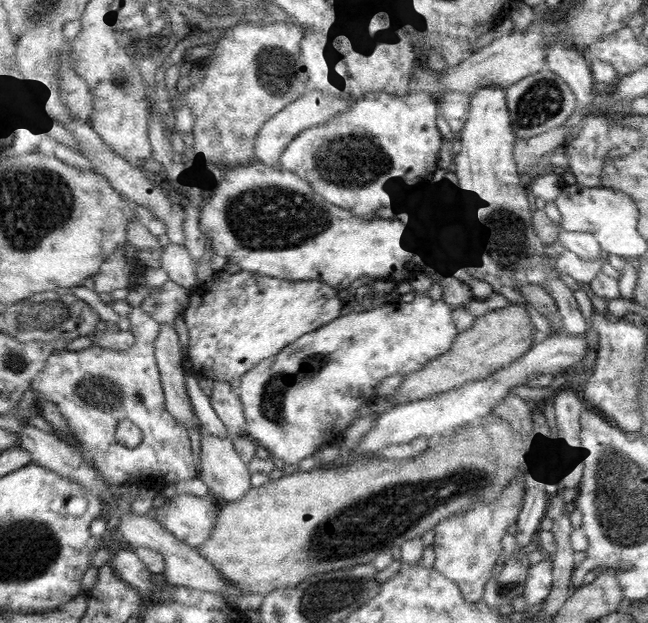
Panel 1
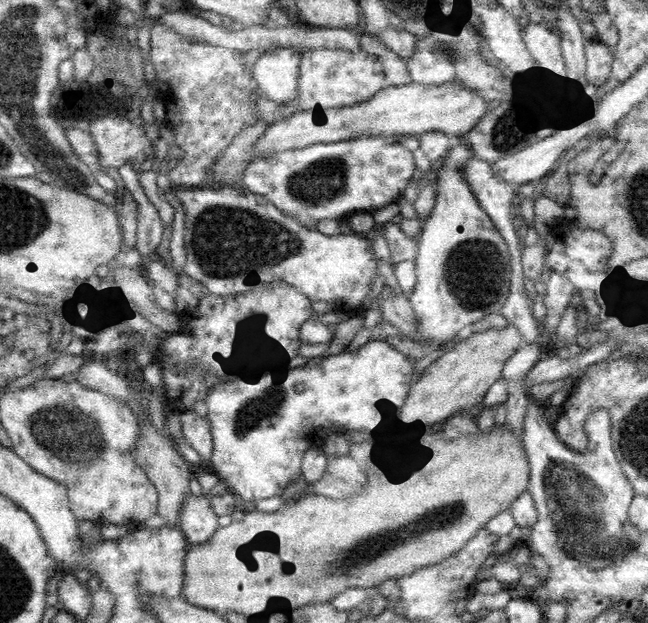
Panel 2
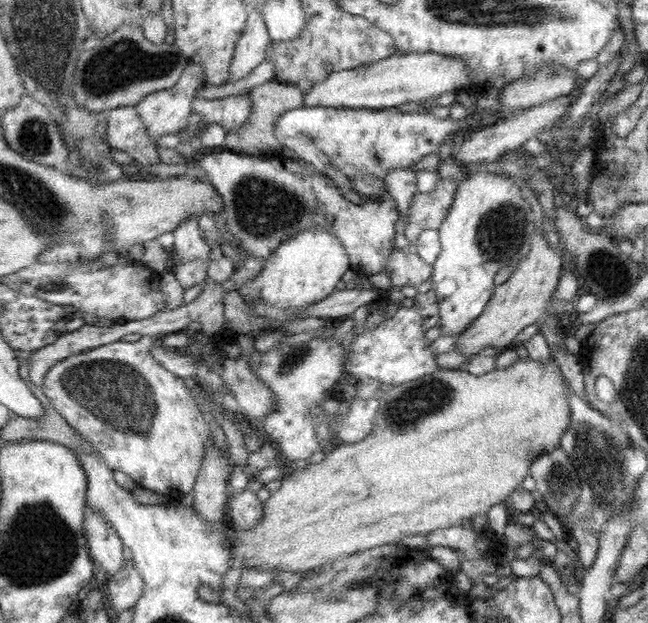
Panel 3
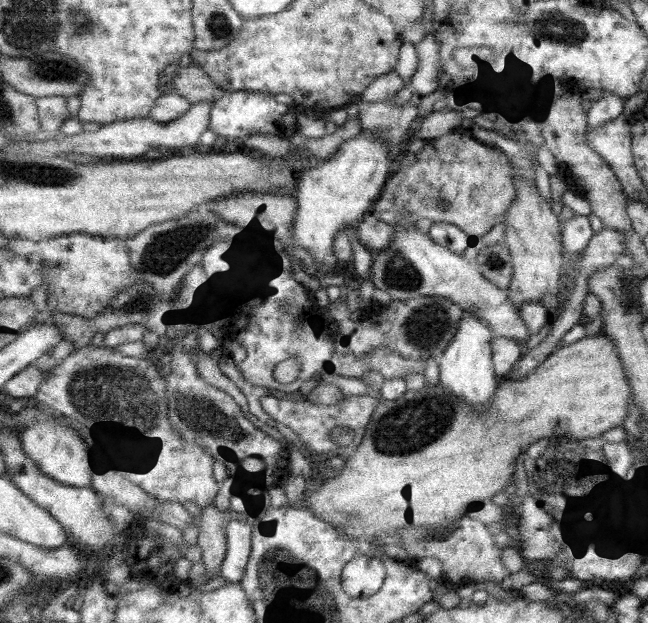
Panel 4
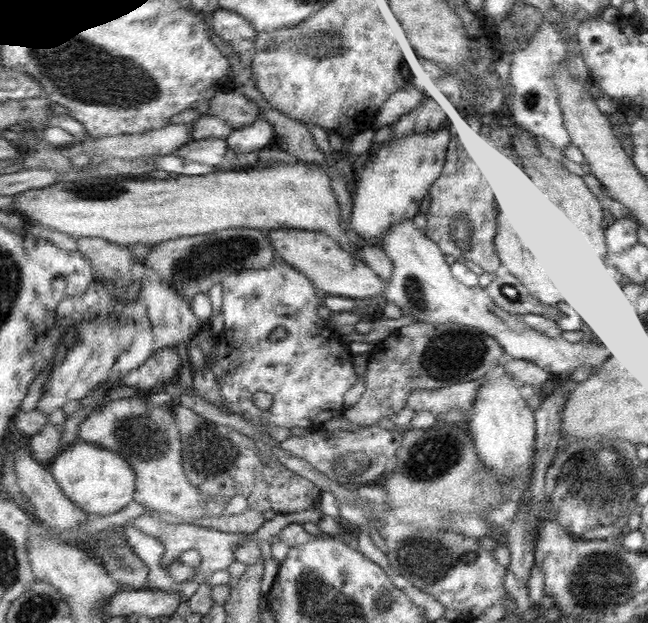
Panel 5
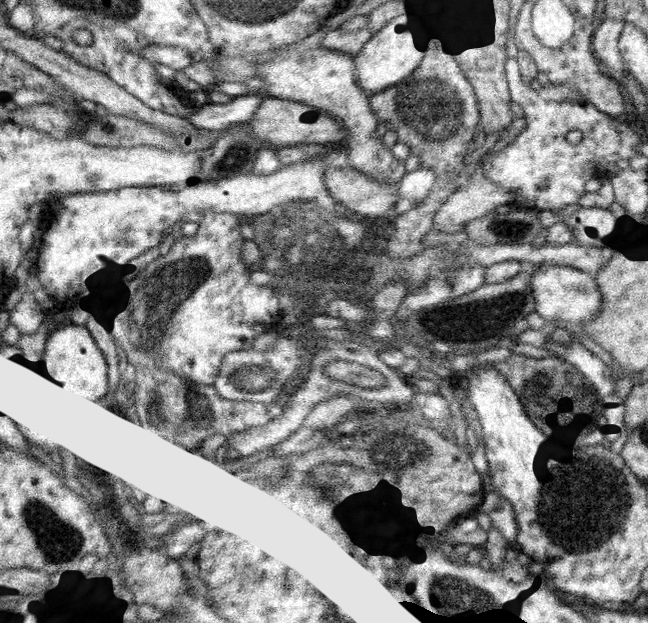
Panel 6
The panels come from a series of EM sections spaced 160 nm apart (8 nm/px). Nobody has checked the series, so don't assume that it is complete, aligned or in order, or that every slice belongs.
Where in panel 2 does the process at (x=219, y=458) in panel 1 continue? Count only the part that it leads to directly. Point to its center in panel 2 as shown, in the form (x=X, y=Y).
(x=198, y=521)

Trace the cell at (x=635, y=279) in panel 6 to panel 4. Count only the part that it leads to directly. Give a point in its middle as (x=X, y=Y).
(x=426, y=457)

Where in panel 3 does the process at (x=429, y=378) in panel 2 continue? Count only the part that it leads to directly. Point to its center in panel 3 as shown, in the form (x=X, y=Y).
(x=523, y=301)

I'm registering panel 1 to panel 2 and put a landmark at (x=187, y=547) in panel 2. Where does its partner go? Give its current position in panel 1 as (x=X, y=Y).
(x=225, y=510)

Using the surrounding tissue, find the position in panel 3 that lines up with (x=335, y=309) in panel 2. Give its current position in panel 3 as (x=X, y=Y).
(x=367, y=278)

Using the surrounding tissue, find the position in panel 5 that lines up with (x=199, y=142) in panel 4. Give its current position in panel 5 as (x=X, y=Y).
(x=219, y=162)

